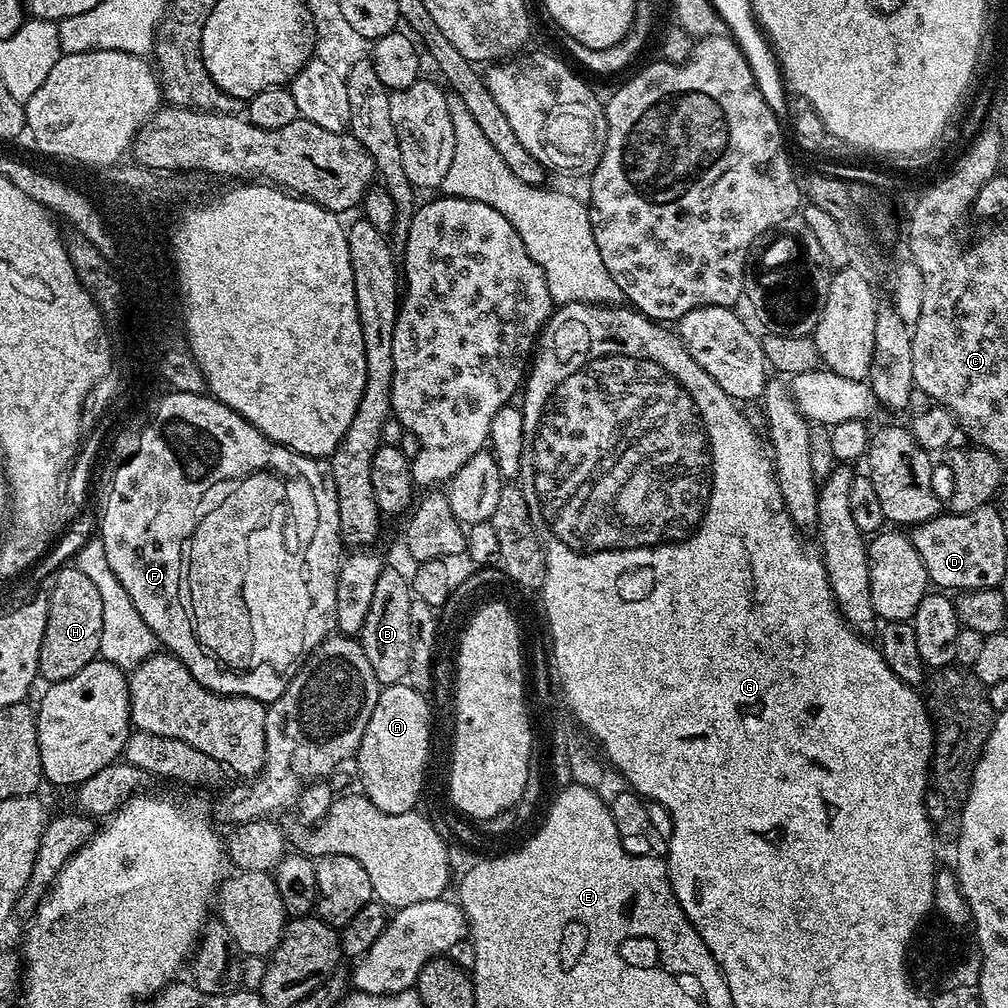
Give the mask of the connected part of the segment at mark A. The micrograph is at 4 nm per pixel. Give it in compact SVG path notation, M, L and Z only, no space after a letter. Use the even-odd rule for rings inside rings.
M406 682L383 685L378 702L374 702L374 714L370 714L370 722L366 722L366 734L362 734L362 742L354 757L356 772L360 775L359 791L374 802L378 810L386 810L386 814L413 811L424 792L424 771L428 768L428 751L432 748L432 708L428 699L425 693L414 690Z

